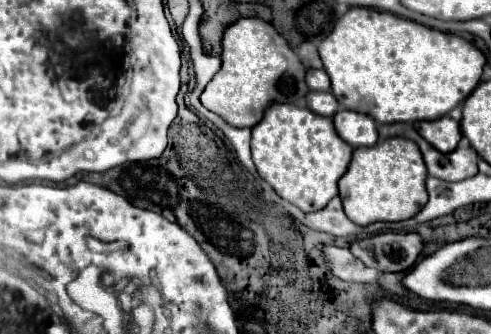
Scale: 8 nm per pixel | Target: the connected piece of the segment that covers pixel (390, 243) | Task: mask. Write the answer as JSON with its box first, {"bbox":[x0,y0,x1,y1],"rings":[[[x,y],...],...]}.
{"bbox":[350,233,422,271],"rings":[[[378,233],[366,239],[356,239],[350,243],[350,251],[366,267],[378,271],[408,271],[418,253],[422,251],[422,237],[418,233]]]}

